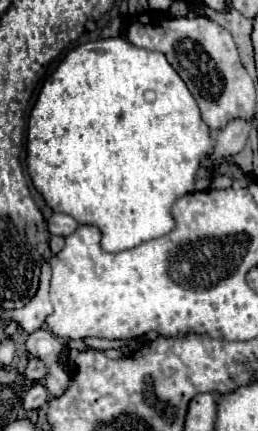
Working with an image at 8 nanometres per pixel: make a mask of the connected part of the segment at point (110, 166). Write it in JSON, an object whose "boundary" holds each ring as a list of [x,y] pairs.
{"boundary":[[[119,35],[111,38],[99,38],[94,41],[81,44],[73,48],[63,62],[57,66],[57,70],[49,76],[49,82],[43,84],[39,98],[31,110],[29,118],[29,132],[27,132],[27,168],[29,176],[35,184],[35,188],[41,192],[45,202],[51,206],[53,212],[63,212],[73,216],[79,224],[93,224],[101,230],[103,240],[101,246],[105,252],[123,252],[129,248],[135,248],[147,240],[165,236],[173,230],[175,222],[169,214],[171,204],[189,194],[195,192],[195,174],[199,170],[199,162],[205,154],[209,154],[213,148],[213,140],[209,136],[209,126],[203,122],[199,106],[195,98],[191,96],[189,88],[181,80],[181,76],[173,70],[173,66],[167,62],[167,58],[161,52],[151,52],[145,48],[133,46],[126,37]]]}

